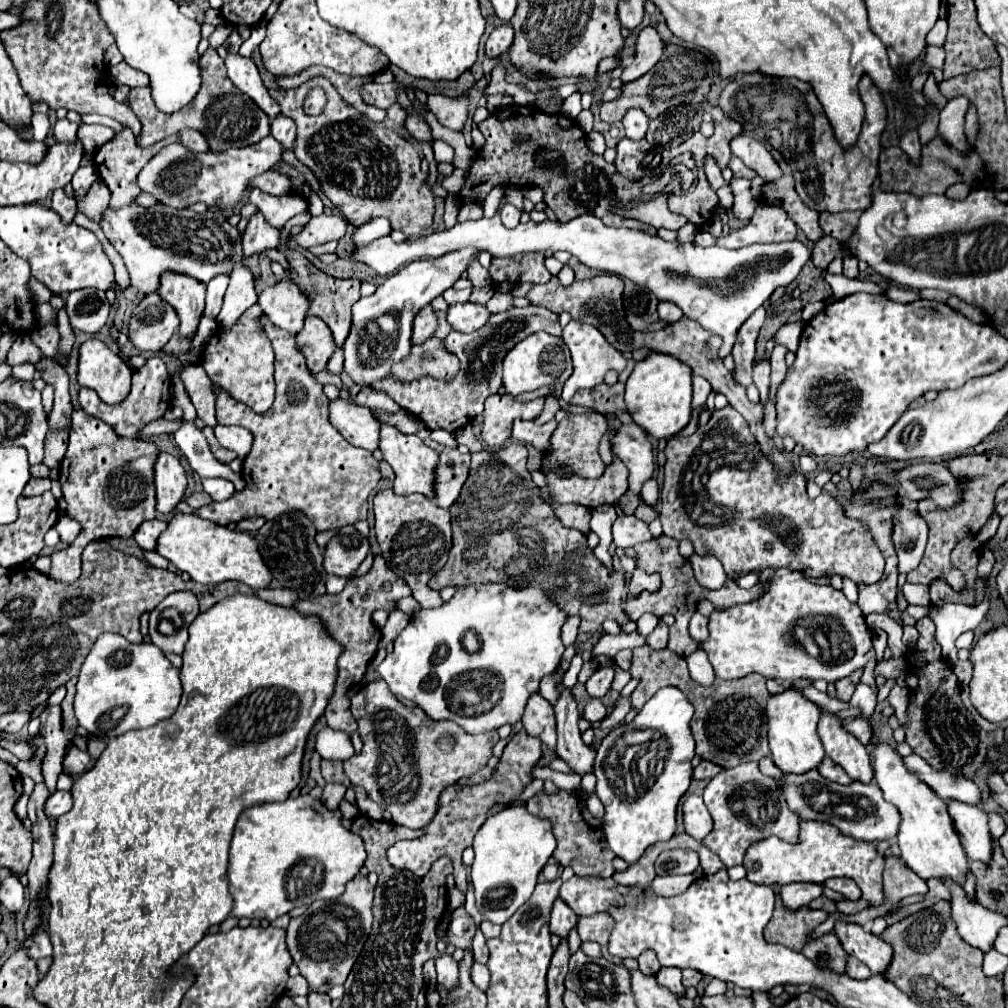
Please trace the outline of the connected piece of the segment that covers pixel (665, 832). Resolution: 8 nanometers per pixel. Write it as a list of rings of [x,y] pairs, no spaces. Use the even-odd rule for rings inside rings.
[[[662,688],[642,706],[634,720],[614,728],[596,750],[596,796],[606,808],[606,842],[628,864],[634,864],[648,846],[670,840],[676,832],[676,808],[692,782],[692,714],[694,706],[678,688]],[[636,730],[652,730],[652,738],[636,742]]]

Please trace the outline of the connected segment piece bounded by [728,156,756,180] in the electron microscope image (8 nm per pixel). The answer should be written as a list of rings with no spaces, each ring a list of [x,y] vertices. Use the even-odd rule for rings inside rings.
[[[732,156],[732,158],[730,158],[728,168],[734,172],[734,176],[742,176],[742,178],[748,178],[748,180],[752,180],[752,178],[756,176],[756,172],[750,170],[738,156]]]

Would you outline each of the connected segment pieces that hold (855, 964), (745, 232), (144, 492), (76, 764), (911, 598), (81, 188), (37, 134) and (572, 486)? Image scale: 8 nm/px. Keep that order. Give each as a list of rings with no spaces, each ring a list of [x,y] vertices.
[[[848,958],[848,972],[846,972],[850,978],[854,980],[868,980],[872,976],[872,972],[868,972],[868,966],[860,964],[860,960],[856,958]]]
[[[758,204],[754,218],[740,230],[714,238],[710,232],[702,230],[696,234],[696,244],[712,246],[720,244],[724,248],[744,248],[758,242],[784,242],[796,238],[796,224],[788,220],[788,214],[780,212],[780,208],[768,208],[766,204]]]
[[[74,410],[72,414],[72,432],[70,432],[70,442],[68,442],[68,452],[60,464],[60,484],[64,492],[64,500],[68,504],[66,514],[82,524],[82,532],[78,538],[64,550],[54,552],[52,558],[52,570],[50,576],[60,580],[60,582],[76,582],[82,574],[82,552],[86,544],[94,540],[104,540],[104,538],[132,538],[136,528],[146,522],[156,518],[156,486],[154,486],[154,462],[158,458],[160,450],[154,442],[140,440],[140,438],[122,438],[118,436],[112,428],[108,428],[106,422],[100,418],[88,416],[82,410]]]
[[[68,748],[68,754],[64,758],[64,774],[78,776],[78,774],[82,774],[86,770],[88,762],[90,762],[88,752],[78,750],[78,748]]]
[[[908,584],[906,598],[908,598],[908,604],[930,606],[930,594],[928,594],[928,586],[920,586],[920,584]]]
[[[82,166],[78,168],[78,172],[74,174],[72,178],[72,184],[74,184],[74,198],[80,200],[88,194],[88,188],[94,184],[94,180],[98,180],[98,172],[94,166]]]
[[[34,114],[32,116],[32,138],[38,142],[46,142],[50,132],[52,132],[52,124],[48,120],[48,114]]]
[[[614,458],[612,466],[608,466],[606,472],[596,480],[584,480],[580,476],[560,478],[554,472],[544,472],[544,476],[550,484],[556,504],[576,502],[596,508],[600,504],[616,504],[628,490],[628,468],[618,458]]]

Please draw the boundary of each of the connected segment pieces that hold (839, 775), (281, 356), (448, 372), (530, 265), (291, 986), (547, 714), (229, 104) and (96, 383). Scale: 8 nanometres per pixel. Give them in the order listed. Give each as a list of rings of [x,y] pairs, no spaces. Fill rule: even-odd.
[[[828,756],[824,758],[824,764],[818,768],[818,772],[826,778],[826,780],[832,780],[832,782],[838,782],[838,784],[852,784],[854,780],[844,772],[844,768],[840,768],[834,760],[830,760]]]
[[[264,318],[262,324],[276,352],[276,400],[272,408],[264,414],[256,414],[214,386],[218,424],[236,424],[254,436],[252,450],[242,462],[242,476],[248,486],[224,502],[202,506],[198,516],[228,526],[250,516],[270,520],[284,512],[298,510],[310,516],[318,530],[322,530],[322,526],[366,520],[368,496],[380,482],[378,460],[368,450],[352,448],[330,424],[330,400],[322,392],[322,384],[308,372],[306,358],[296,344],[296,334],[276,328],[268,318]]]
[[[432,338],[424,344],[414,344],[412,352],[393,364],[393,377],[402,382],[410,382],[420,376],[434,376],[434,378],[452,378],[456,376],[460,364],[458,358],[442,348],[442,340]]]
[[[534,252],[534,254],[524,254],[522,260],[492,260],[490,266],[490,276],[494,284],[500,282],[532,282],[532,284],[546,284],[552,274],[544,268],[544,254]]]
[[[298,974],[298,976],[294,976],[294,978],[288,980],[286,994],[288,994],[288,996],[306,996],[306,994],[308,994],[306,986],[308,986],[308,982]]]
[[[540,694],[532,696],[526,704],[522,724],[530,736],[540,738],[552,752],[556,752],[556,718],[548,700],[544,700]]]
[[[208,48],[202,54],[200,70],[202,70],[204,88],[200,88],[196,100],[192,100],[192,104],[188,104],[188,108],[182,108],[180,112],[174,112],[172,116],[164,116],[162,112],[156,112],[156,106],[152,104],[152,96],[150,96],[148,88],[132,88],[130,90],[130,96],[128,96],[130,108],[142,122],[142,132],[136,136],[138,146],[142,146],[142,148],[152,146],[152,144],[164,140],[166,136],[176,134],[184,128],[196,128],[196,130],[204,132],[204,136],[210,144],[210,150],[214,150],[214,152],[248,146],[270,134],[268,116],[264,116],[264,112],[260,112],[260,108],[256,108],[256,104],[252,104],[250,96],[244,96],[244,92],[240,92],[240,90],[236,90],[236,86],[232,86],[232,82],[226,76],[224,60],[218,56],[218,52],[214,48]]]
[[[88,340],[80,348],[78,384],[94,390],[104,404],[120,404],[130,394],[132,370],[104,342]]]

